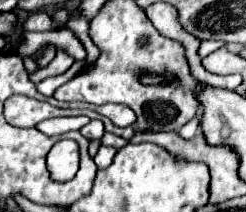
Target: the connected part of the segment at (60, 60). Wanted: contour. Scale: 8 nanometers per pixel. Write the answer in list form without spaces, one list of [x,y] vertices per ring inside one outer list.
[[[56,49],[56,56],[53,58],[53,62],[51,62],[49,66],[45,66],[45,68],[39,68],[39,70],[33,72],[29,78],[31,78],[31,82],[37,84],[37,82],[41,82],[41,80],[45,80],[45,78],[63,74],[74,62],[75,60],[67,53]]]

